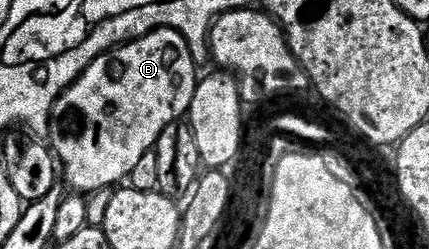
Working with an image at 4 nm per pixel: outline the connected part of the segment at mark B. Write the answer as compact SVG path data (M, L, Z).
M168 29L153 30L92 60L86 71L58 97L50 114L49 145L60 163L65 185L71 191L90 196L93 190L109 191L125 183L144 154L155 149L164 128L189 115L192 96L200 81L197 69L186 38Z

